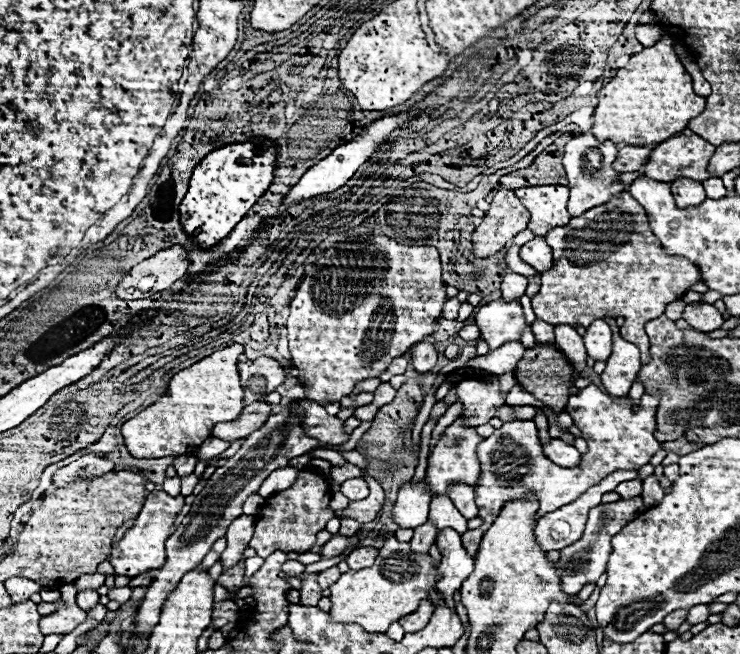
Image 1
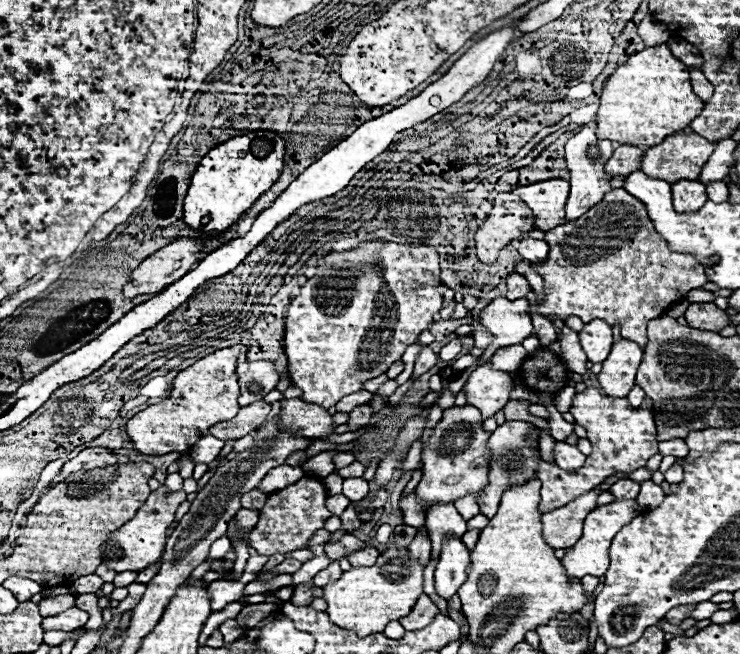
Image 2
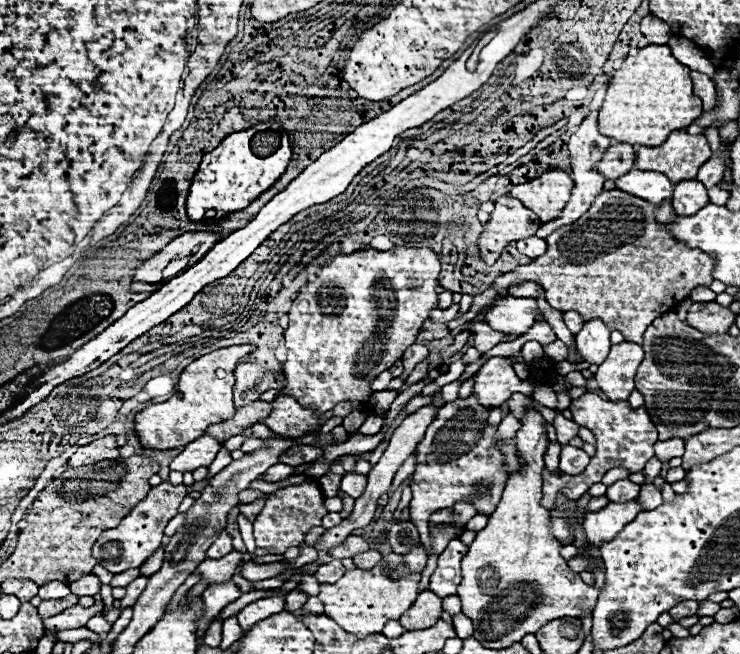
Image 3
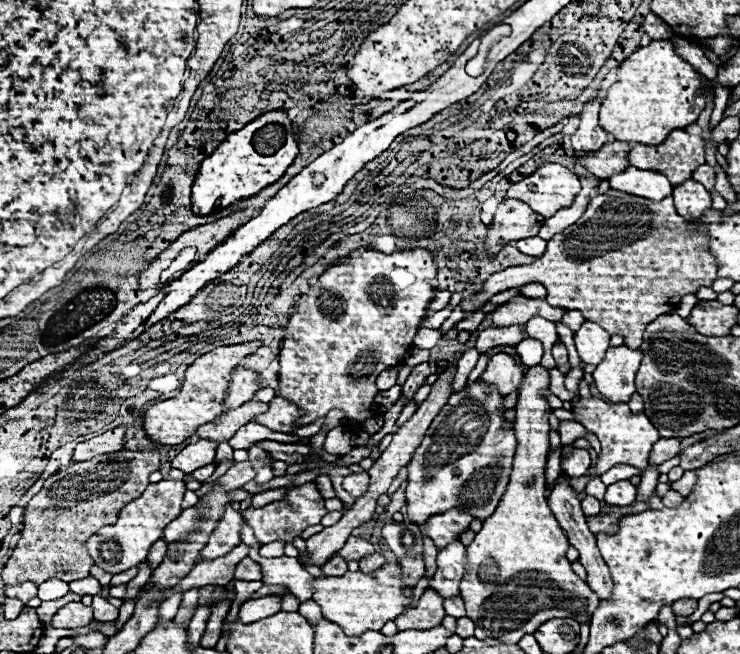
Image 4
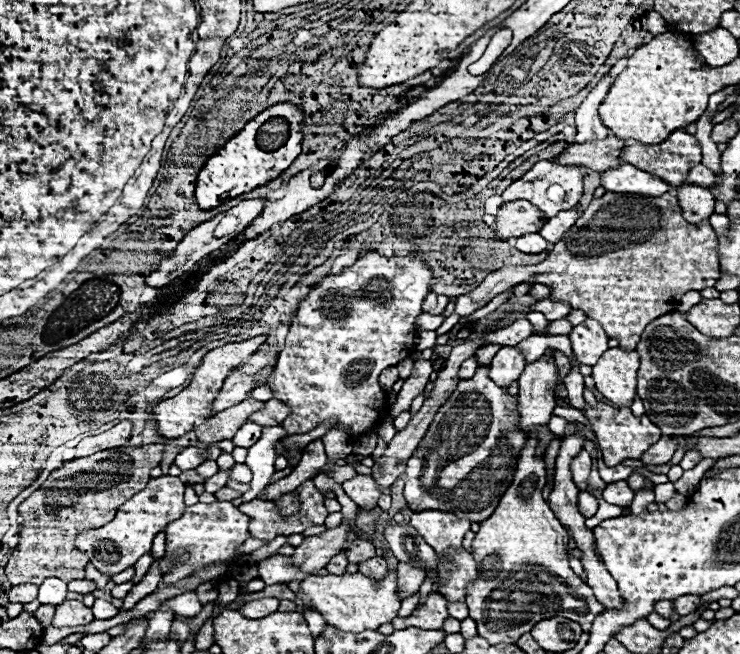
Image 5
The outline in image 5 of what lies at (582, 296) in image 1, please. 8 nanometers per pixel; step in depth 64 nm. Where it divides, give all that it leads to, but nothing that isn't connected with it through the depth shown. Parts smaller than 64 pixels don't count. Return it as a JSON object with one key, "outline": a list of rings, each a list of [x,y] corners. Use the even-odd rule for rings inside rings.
{"outline":[[[606,192],[602,198],[592,200],[592,204],[576,220],[576,224],[562,236],[562,240],[558,240],[554,248],[548,250],[548,258],[544,262],[536,266],[504,266],[502,270],[494,270],[488,278],[484,278],[484,282],[476,290],[456,298],[454,312],[458,312],[460,316],[472,314],[508,286],[532,280],[550,286],[550,298],[554,302],[566,300],[572,308],[584,310],[588,318],[598,320],[604,326],[608,338],[616,338],[622,350],[634,350],[646,324],[660,318],[662,314],[676,310],[680,298],[686,292],[716,286],[720,278],[716,246],[718,238],[706,220],[690,224],[682,218],[682,210],[678,206],[678,198],[674,192],[666,192],[662,196]]]}

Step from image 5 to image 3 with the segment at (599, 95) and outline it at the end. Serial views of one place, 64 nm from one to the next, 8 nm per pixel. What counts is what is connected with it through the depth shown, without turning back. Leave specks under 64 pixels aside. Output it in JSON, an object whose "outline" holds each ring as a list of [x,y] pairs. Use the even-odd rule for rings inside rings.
{"outline":[[[598,110],[590,112],[584,122],[578,126],[578,130],[570,136],[570,142],[568,142],[568,148],[570,148],[570,156],[572,156],[572,178],[576,182],[576,188],[572,190],[572,196],[570,196],[570,202],[566,204],[566,208],[560,212],[558,218],[550,220],[548,224],[542,224],[540,230],[536,232],[538,238],[546,238],[550,236],[554,230],[558,230],[558,226],[568,226],[570,222],[576,222],[592,204],[592,200],[602,192],[602,184],[606,182],[596,170],[594,170],[594,164],[602,158],[604,150],[614,142],[612,138],[606,138],[604,134],[598,132],[598,124],[596,124],[596,118],[598,118]]]}

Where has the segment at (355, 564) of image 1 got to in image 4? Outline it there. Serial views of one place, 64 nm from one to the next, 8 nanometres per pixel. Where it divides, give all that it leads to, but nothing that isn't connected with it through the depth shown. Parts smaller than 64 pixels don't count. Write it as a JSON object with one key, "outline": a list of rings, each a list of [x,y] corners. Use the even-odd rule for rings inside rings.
{"outline":[[[370,554],[370,556],[366,556],[366,558],[362,558],[360,560],[360,572],[368,572],[368,574],[372,574],[374,570],[380,570],[382,566],[384,566],[384,556],[380,556],[380,554]]]}

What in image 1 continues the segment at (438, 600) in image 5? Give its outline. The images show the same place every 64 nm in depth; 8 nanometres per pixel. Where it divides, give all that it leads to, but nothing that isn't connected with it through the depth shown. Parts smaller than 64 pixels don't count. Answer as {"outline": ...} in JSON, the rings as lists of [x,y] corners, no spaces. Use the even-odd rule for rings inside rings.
{"outline":[[[422,600],[422,606],[418,606],[418,610],[414,614],[408,614],[406,618],[400,618],[400,624],[406,632],[418,632],[428,624],[434,610],[436,608],[430,604],[430,600]]]}

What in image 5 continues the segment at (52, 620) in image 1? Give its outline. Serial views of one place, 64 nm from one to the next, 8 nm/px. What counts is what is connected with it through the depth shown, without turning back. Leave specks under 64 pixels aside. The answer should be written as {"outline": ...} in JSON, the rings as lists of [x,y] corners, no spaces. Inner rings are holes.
{"outline":[[[66,600],[60,606],[56,606],[52,626],[64,628],[64,626],[86,626],[94,620],[92,608],[84,606],[78,600]]]}

